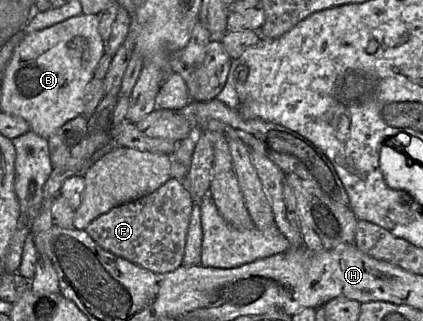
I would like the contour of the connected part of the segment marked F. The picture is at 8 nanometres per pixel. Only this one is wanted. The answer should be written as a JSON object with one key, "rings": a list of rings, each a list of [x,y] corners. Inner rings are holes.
{"rings":[[[171,177],[154,192],[98,216],[84,231],[106,251],[154,273],[167,273],[182,265],[192,207],[186,187]]]}

